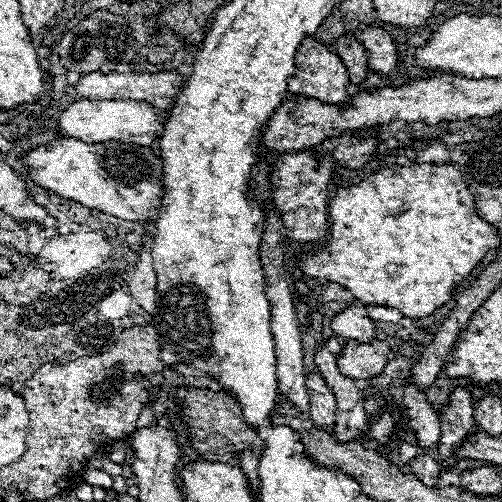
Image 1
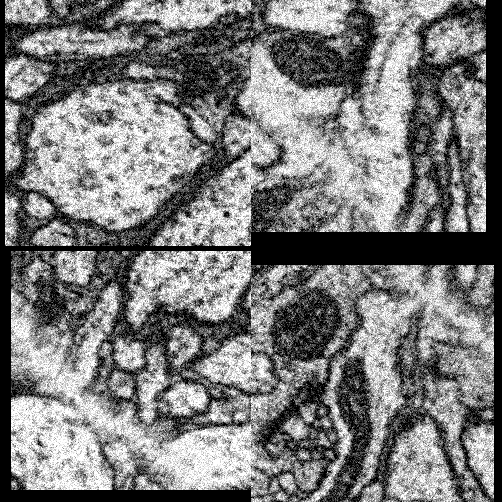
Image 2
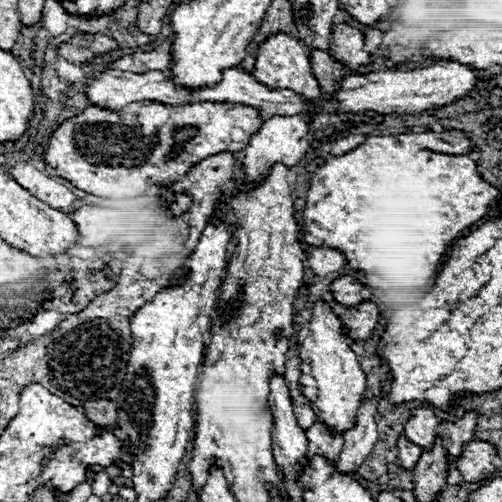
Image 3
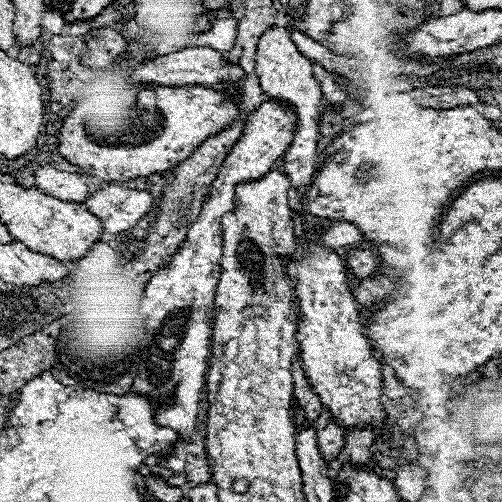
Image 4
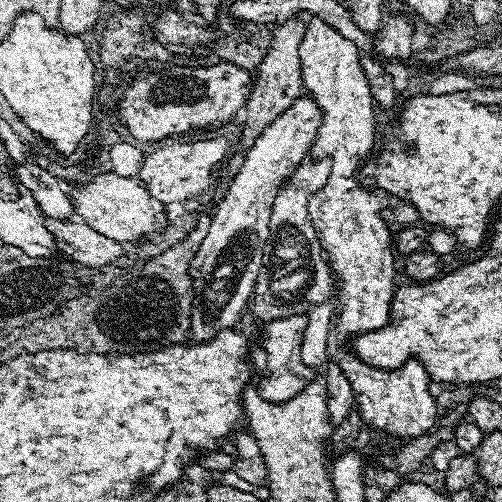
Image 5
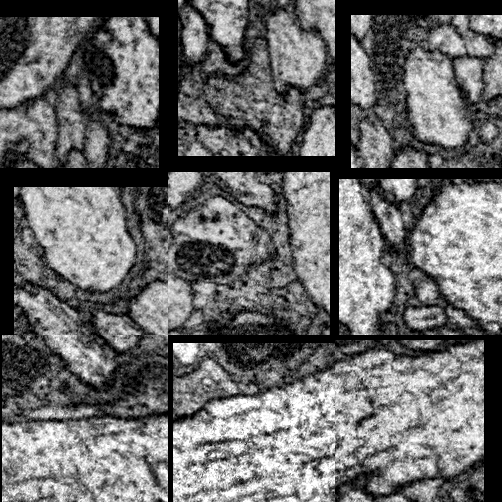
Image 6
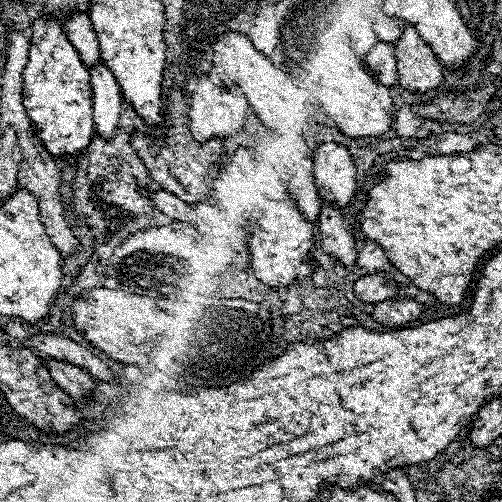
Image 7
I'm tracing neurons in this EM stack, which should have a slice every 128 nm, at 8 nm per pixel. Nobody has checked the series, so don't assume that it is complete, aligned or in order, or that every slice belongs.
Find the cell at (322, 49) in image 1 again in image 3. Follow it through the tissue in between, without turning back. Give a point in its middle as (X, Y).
(281, 63)

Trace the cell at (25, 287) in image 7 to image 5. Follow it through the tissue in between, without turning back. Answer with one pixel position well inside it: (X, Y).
(47, 79)

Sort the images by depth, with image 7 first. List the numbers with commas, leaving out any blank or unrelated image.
7, 6, 5, 4, 3, 2, 1

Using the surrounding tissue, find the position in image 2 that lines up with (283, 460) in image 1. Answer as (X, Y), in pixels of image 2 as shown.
(482, 402)

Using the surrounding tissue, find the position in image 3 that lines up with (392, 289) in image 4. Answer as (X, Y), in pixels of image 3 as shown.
(382, 319)

